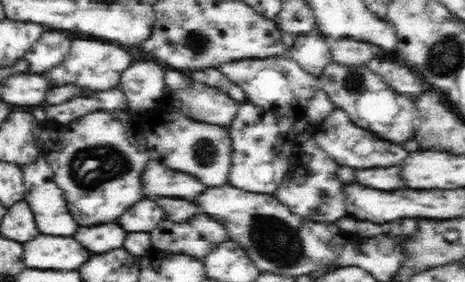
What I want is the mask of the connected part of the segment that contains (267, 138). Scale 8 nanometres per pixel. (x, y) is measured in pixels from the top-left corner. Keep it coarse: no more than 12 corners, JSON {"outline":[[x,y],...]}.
{"outline":[[250,101],[229,126],[228,184],[272,194],[289,171],[296,117]]}

